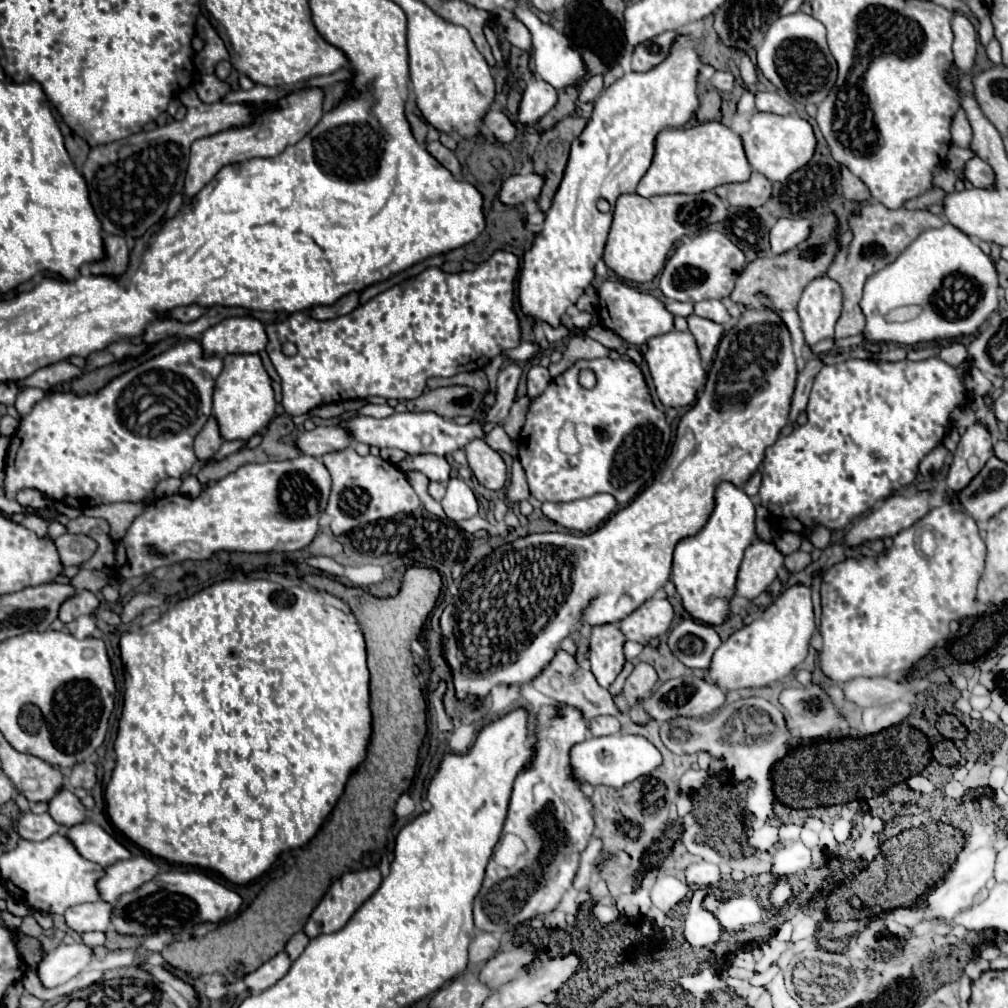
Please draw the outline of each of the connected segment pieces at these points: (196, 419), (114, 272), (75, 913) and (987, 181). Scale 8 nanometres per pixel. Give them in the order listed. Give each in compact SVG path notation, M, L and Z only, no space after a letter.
M182 340L180 344L168 348L166 352L142 362L140 366L120 374L118 378L114 378L112 382L108 382L102 390L94 392L94 394L84 394L84 396L78 396L74 392L52 392L52 394L46 394L34 408L30 414L26 414L22 420L20 420L20 436L18 436L18 430L16 434L10 438L10 448L8 448L8 458L6 458L6 498L12 498L18 490L22 488L34 488L38 492L42 492L44 496L48 498L54 498L54 500L60 500L60 502L66 502L68 506L74 506L74 508L80 508L80 510L86 510L90 506L98 506L98 504L110 504L110 502L136 502L136 500L142 500L146 494L150 494L156 484L164 478L180 478L182 474L190 472L190 468L194 466L196 462L196 456L194 456L194 450L192 450L192 442L196 438L196 434L202 430L202 426L206 424L206 420L210 418L212 414L212 390L214 390L214 380L216 376L220 374L222 370L222 358L218 358L216 354L202 354L202 344L198 340Z
M106 236L104 246L106 246L106 258L102 262L92 262L90 274L112 276L112 278L122 276L128 268L128 258L130 258L130 250L128 250L126 240L118 238L118 236Z
M98 900L98 902L86 902L72 906L64 912L66 924L76 932L90 932L90 930L102 930L106 932L112 924L112 904Z
M978 156L966 162L964 174L966 174L966 180L974 188L996 188L996 178L994 178L992 166L986 164L986 162L982 162Z

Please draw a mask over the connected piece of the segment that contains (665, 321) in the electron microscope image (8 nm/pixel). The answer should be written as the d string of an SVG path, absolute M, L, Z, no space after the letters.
M602 282L598 288L600 304L598 304L598 316L606 328L616 332L624 342L632 346L640 346L652 336L660 336L674 330L674 314L666 310L666 306L652 294L640 292L632 286L626 286L624 282Z

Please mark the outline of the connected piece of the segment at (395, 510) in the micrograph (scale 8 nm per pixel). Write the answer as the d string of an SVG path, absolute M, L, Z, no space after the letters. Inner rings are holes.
M350 448L324 454L322 460L332 476L332 494L326 512L332 516L330 528L334 534L344 534L368 522L388 520L396 514L408 514L420 506L420 500L402 468L380 456L358 456L354 448Z

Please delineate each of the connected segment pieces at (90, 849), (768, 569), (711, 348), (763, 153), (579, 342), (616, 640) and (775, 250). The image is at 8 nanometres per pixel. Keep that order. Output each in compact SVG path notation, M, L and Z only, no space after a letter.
M90 820L66 830L66 836L74 842L76 850L86 860L96 862L104 868L132 856L118 840L114 840L104 828L100 828L98 824L90 822Z
M756 538L746 548L744 560L740 564L736 594L742 594L750 600L756 598L760 592L764 592L772 584L782 564L784 564L784 554L776 548L774 542Z
M690 316L688 318L688 328L690 328L692 336L696 338L704 368L710 368L712 360L714 360L714 354L716 354L716 348L720 344L720 338L724 334L724 328L716 322L700 318L700 316Z
M758 112L750 118L750 130L742 134L742 142L752 170L764 174L772 182L784 182L790 174L806 166L814 156L818 144L810 122L800 118L798 114L778 116L778 114L764 114L764 112Z
M574 334L570 338L570 344L562 356L562 360L558 364L550 364L548 370L552 374L552 378L560 376L562 372L566 372L576 360L592 360L592 358L606 358L608 356L608 348L604 348L600 342L592 340L586 334Z
M618 622L612 624L600 624L590 628L590 666L600 686L608 688L616 676L624 670L626 656L624 656L624 644L626 636L620 630Z
M780 218L770 230L770 244L772 244L772 254L784 254L792 250L794 246L802 244L812 232L812 222L806 218L790 220L790 218Z

